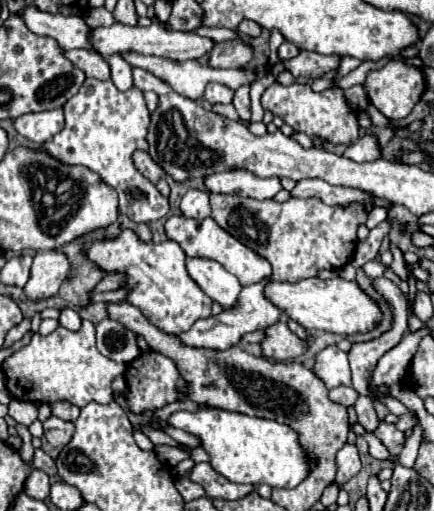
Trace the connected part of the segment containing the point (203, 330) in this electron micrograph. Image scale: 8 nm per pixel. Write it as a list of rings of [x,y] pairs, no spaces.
[[[262,279],[250,287],[244,287],[242,293],[240,293],[240,303],[238,307],[234,307],[232,311],[222,311],[220,315],[216,317],[208,317],[208,319],[200,319],[192,325],[190,331],[186,333],[180,333],[180,339],[190,345],[190,347],[208,347],[208,349],[224,349],[224,347],[232,347],[232,345],[238,345],[240,337],[244,333],[250,333],[250,331],[260,331],[272,323],[276,323],[282,315],[284,315],[284,309],[276,307],[264,293],[268,285],[268,279]]]

